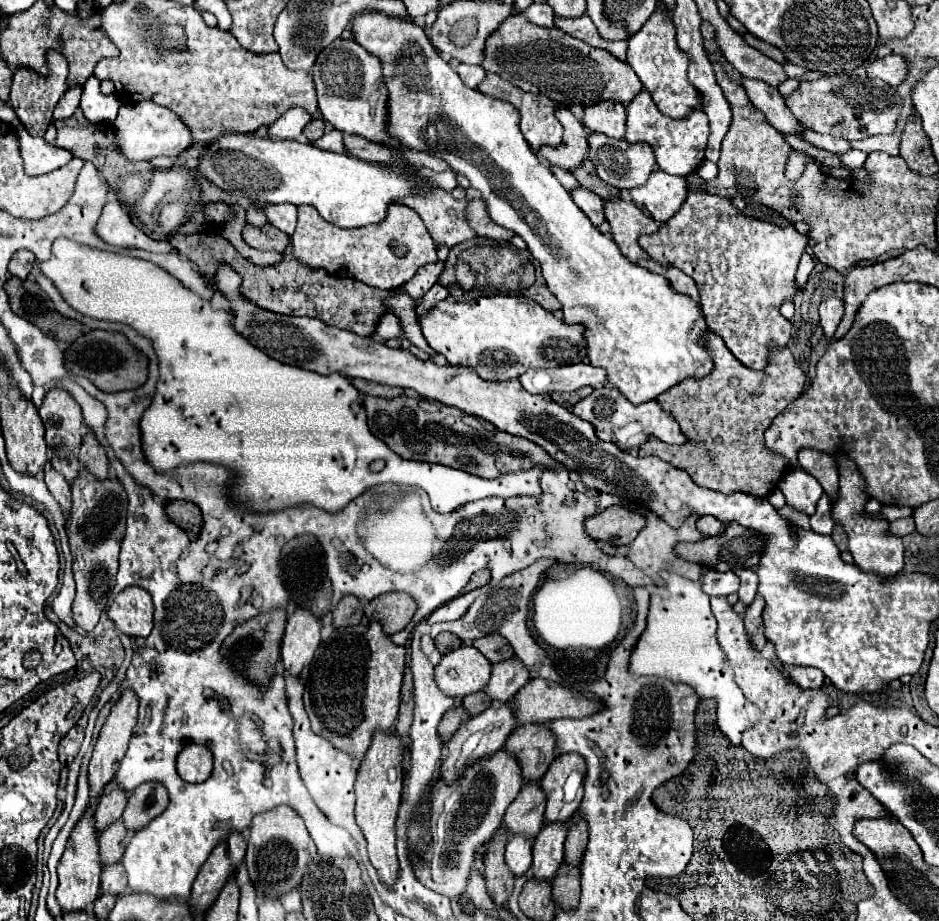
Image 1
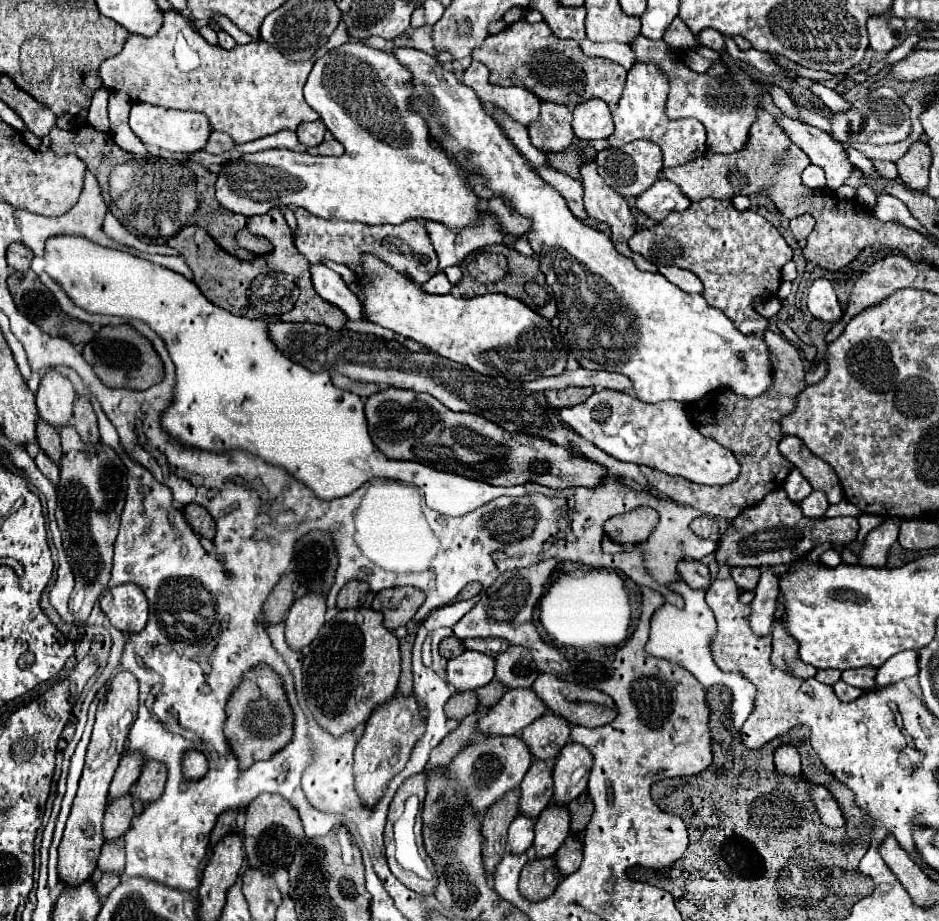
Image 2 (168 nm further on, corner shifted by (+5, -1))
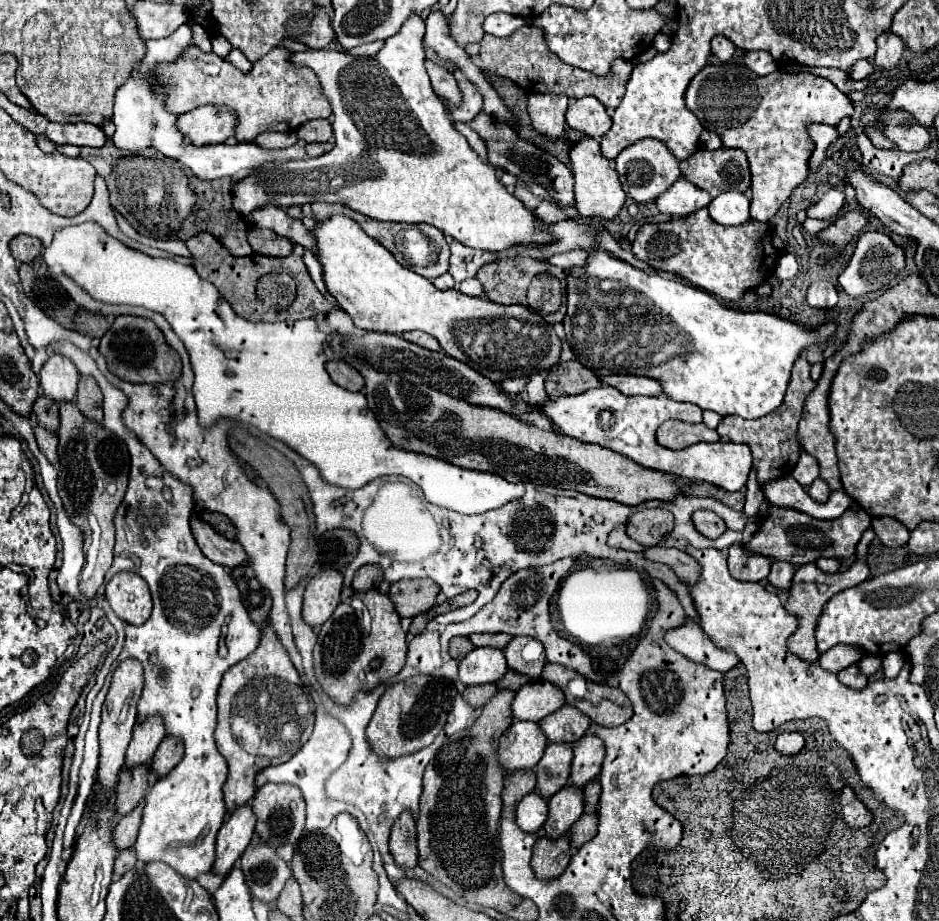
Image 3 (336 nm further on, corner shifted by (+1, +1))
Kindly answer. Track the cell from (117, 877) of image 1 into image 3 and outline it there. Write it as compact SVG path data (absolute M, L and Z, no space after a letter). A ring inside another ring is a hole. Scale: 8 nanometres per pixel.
M142 803L118 821L118 825L114 829L114 843L120 851L134 845L140 821L142 821Z

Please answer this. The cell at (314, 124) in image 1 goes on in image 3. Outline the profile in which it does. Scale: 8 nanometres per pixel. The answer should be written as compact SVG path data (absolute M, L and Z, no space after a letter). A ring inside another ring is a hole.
M314 119L314 121L306 121L304 125L300 125L296 133L298 133L298 139L306 143L328 141L332 137L332 125L328 119Z

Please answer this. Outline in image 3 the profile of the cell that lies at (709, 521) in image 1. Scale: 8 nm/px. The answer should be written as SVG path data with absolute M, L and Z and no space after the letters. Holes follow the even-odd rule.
M694 511L694 527L708 539L716 539L726 531L726 523L712 511Z

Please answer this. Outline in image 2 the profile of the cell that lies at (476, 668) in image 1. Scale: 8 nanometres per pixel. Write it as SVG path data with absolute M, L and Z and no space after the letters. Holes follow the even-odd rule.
M464 651L446 665L446 679L456 691L472 691L484 687L494 677L494 659L478 651Z

